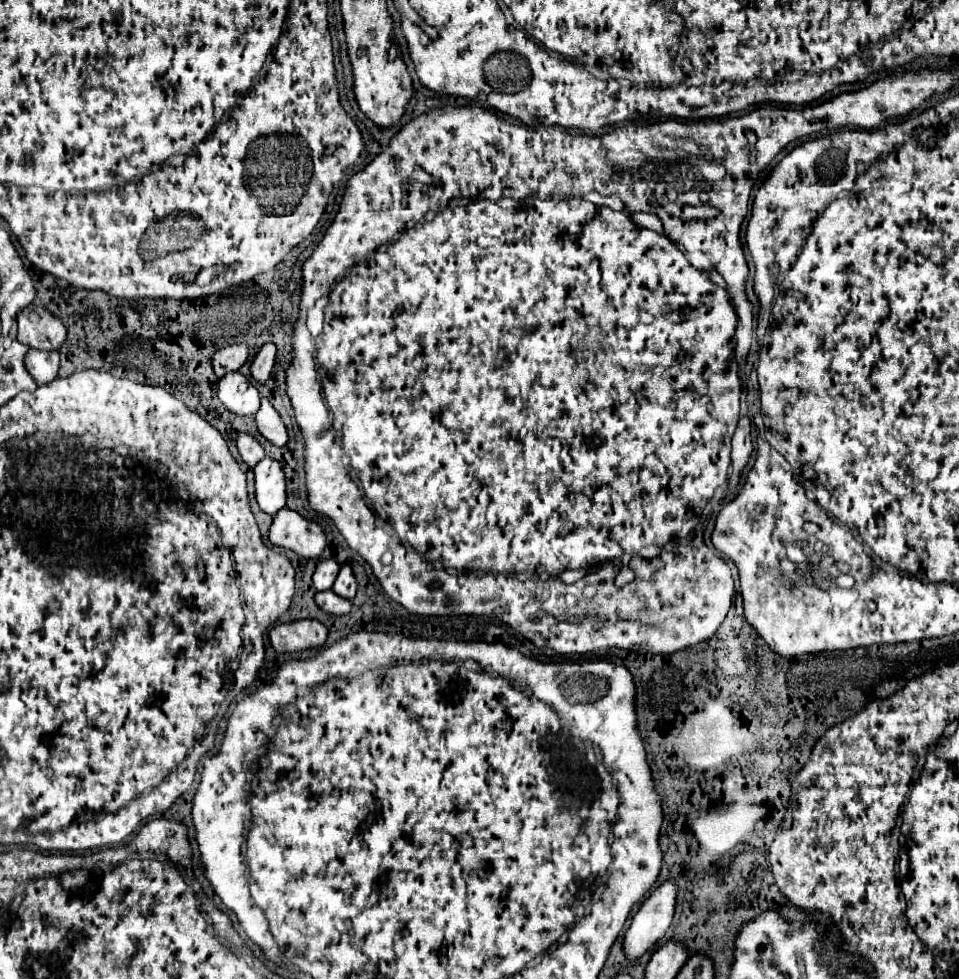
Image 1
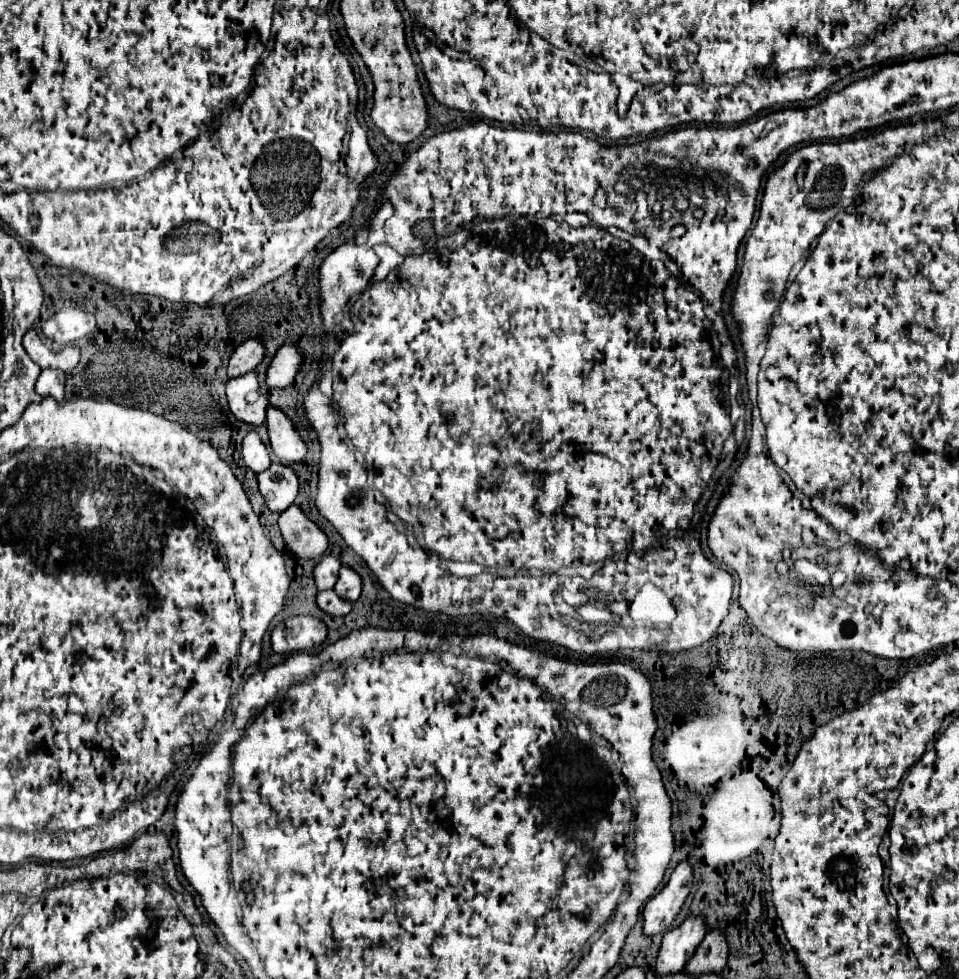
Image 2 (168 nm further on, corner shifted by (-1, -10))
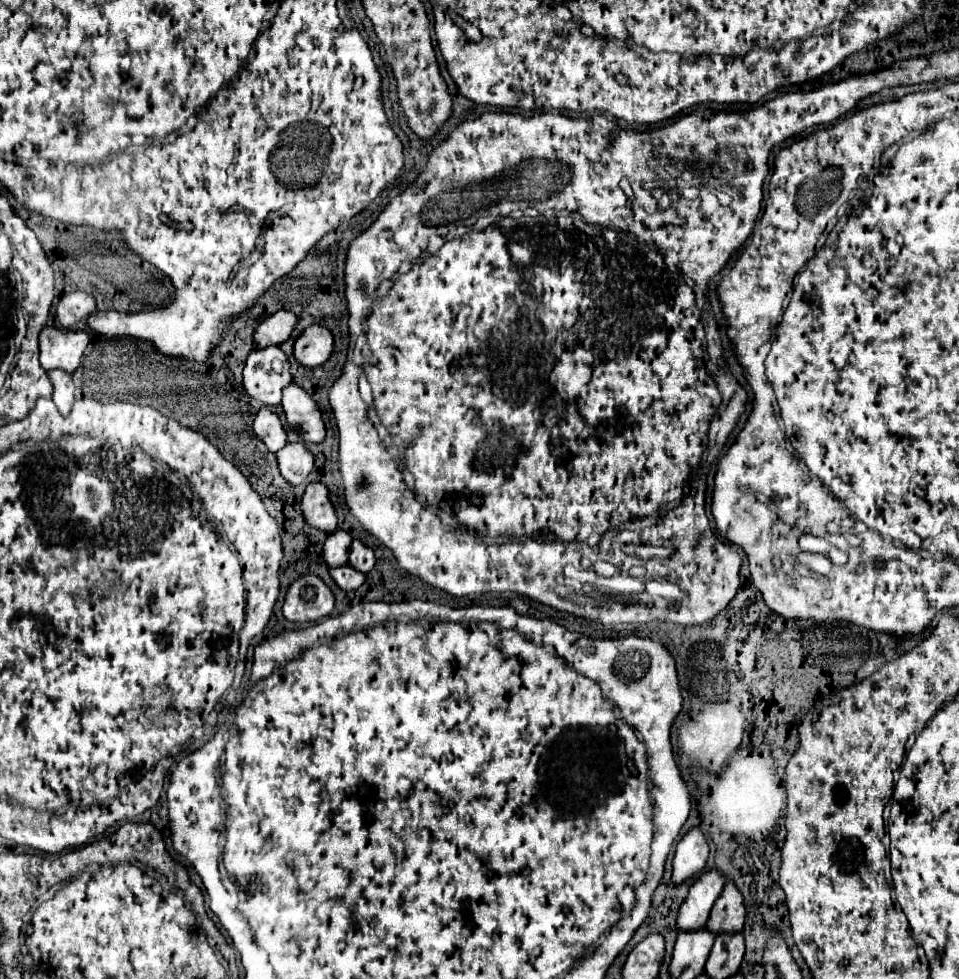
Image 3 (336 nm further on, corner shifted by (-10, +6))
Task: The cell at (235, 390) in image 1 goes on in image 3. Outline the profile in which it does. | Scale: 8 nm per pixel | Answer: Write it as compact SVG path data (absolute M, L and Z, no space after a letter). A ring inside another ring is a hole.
M278 346L250 352L244 364L244 388L248 396L266 406L278 406L282 388L290 384L288 366L286 354ZM272 364L284 364L284 370L276 372Z

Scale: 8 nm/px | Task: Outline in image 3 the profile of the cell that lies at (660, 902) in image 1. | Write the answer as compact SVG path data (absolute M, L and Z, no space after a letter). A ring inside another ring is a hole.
M692 828L676 846L672 886L684 884L688 878L694 878L702 872L708 860L708 844L704 834L698 828Z

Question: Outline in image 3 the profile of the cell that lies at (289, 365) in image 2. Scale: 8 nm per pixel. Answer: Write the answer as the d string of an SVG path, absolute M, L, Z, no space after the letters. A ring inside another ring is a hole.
M312 324L296 338L294 358L298 360L298 364L306 368L316 368L316 366L322 366L330 358L332 346L334 346L332 332L324 326Z

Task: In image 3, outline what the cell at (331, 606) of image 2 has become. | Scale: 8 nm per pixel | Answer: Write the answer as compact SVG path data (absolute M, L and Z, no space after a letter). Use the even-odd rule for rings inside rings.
M344 564L344 566L340 566L340 568L332 568L332 570L330 570L330 576L332 576L332 580L336 582L336 586L338 586L340 590L344 590L344 592L354 592L354 590L358 590L358 588L364 584L364 580L366 580L366 576L364 576L362 572L356 572L356 570L350 568L348 564Z

